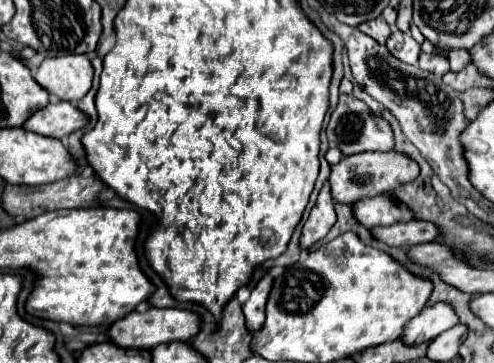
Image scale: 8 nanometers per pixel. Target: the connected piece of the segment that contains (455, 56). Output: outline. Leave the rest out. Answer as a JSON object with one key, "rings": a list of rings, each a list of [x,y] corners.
{"rings":[[[445,50],[445,52],[453,72],[461,72],[471,62],[471,54],[467,50]]]}

